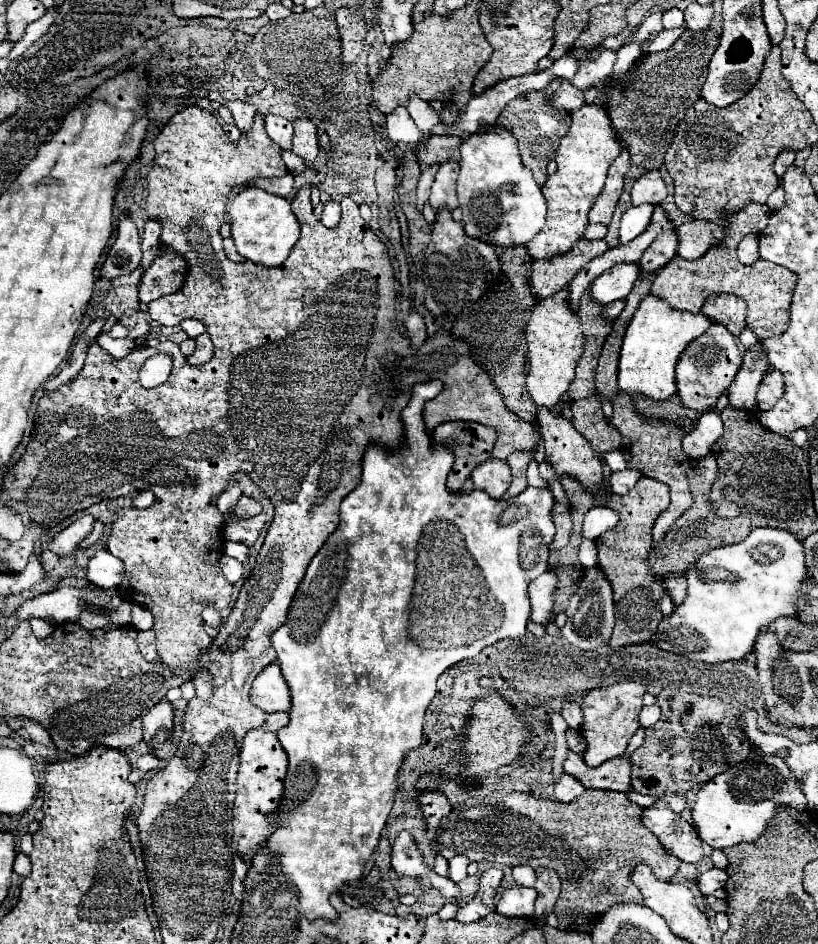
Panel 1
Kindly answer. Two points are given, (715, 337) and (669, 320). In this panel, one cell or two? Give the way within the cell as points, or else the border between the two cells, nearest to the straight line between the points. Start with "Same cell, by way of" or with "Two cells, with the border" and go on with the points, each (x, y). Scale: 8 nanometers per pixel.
Two cells, with the border (677, 394), (675, 367), (679, 357), (692, 340), (708, 331), (712, 321)

